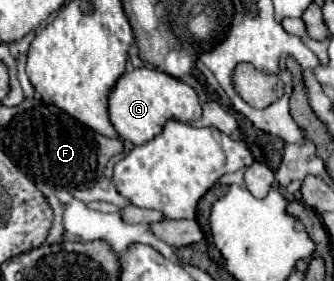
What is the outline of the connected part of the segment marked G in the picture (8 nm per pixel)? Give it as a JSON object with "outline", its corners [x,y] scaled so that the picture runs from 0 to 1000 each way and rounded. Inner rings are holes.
{"outline":[[[440,231],[374,253],[326,331],[326,423],[356,488],[392,502],[398,516],[422,516],[458,495],[512,416],[566,438],[584,431],[596,409],[602,374],[590,331],[566,302],[488,253],[446,246]]]}

